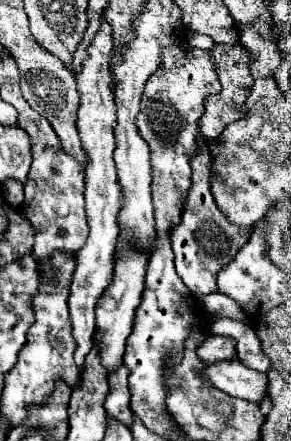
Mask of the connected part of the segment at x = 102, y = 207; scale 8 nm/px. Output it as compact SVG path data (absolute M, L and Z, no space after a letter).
M101 17L101 27L97 29L97 35L93 37L93 43L89 45L89 59L81 65L81 73L77 79L77 89L81 93L81 105L79 105L79 119L77 129L83 141L83 149L89 155L89 165L85 169L85 201L87 201L87 223L89 223L89 237L85 247L77 251L77 269L73 273L71 281L71 295L69 295L69 311L71 311L71 323L73 323L73 339L77 343L75 349L75 363L79 371L83 371L83 363L87 353L93 347L93 333L95 333L95 303L109 285L113 277L113 253L115 253L115 241L119 237L119 225L117 225L117 213L123 203L121 185L117 183L117 167L113 163L113 151L115 151L115 137L113 127L117 123L115 115L115 97L113 91L109 91L109 51L113 47L113 31L109 31L109 23L105 23L105 17Z

